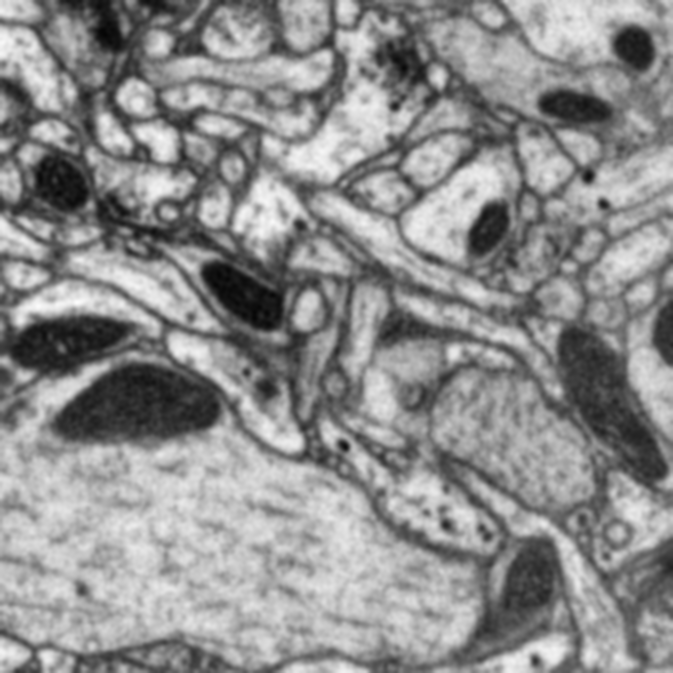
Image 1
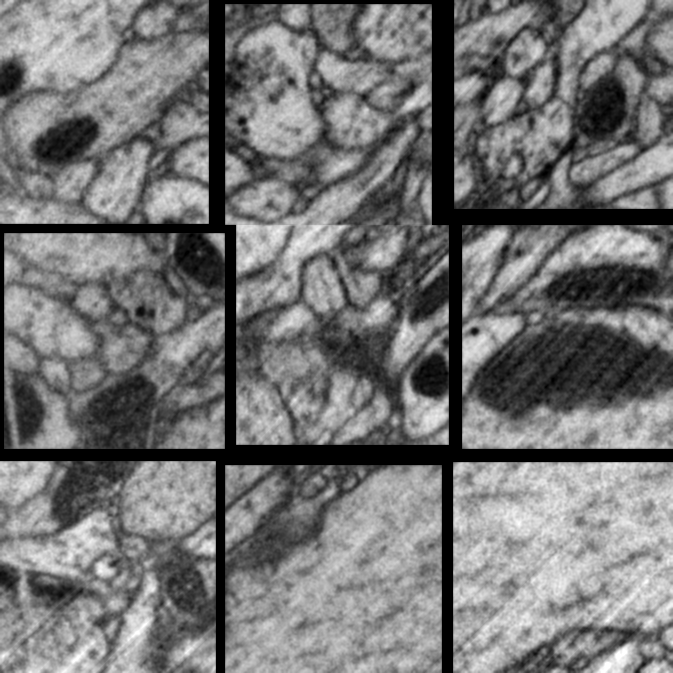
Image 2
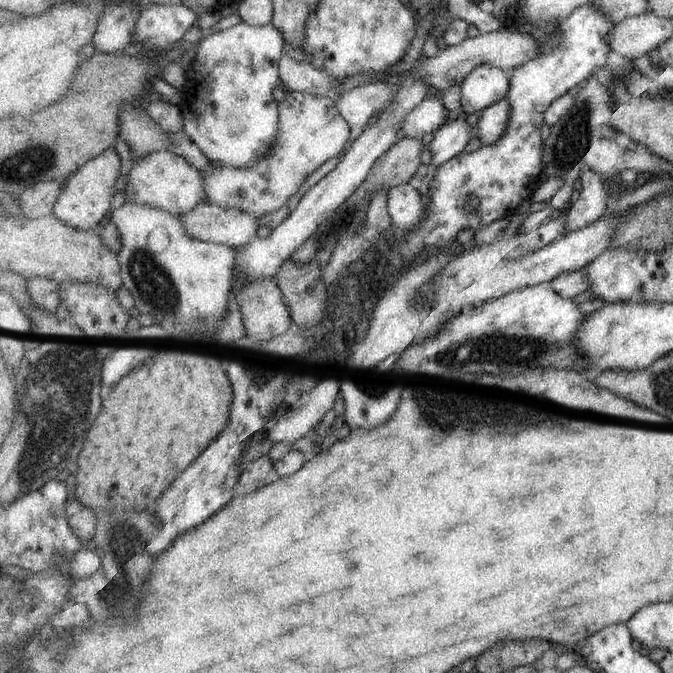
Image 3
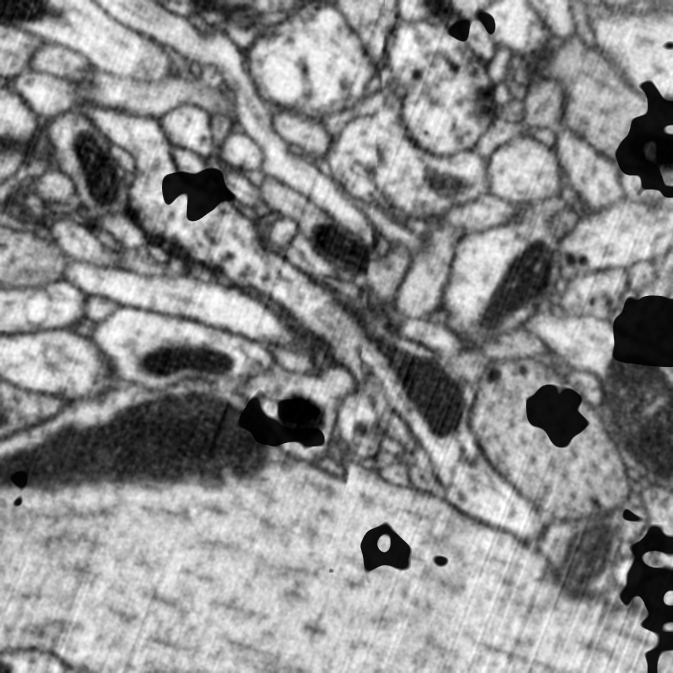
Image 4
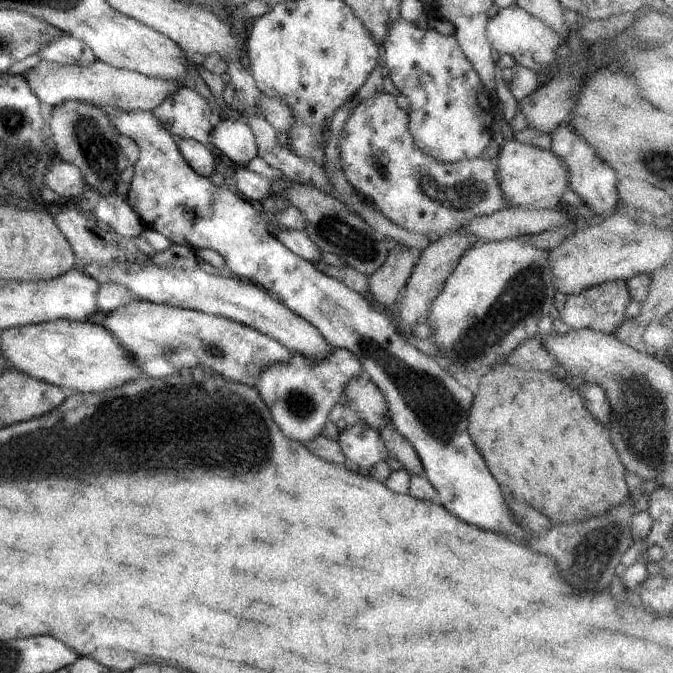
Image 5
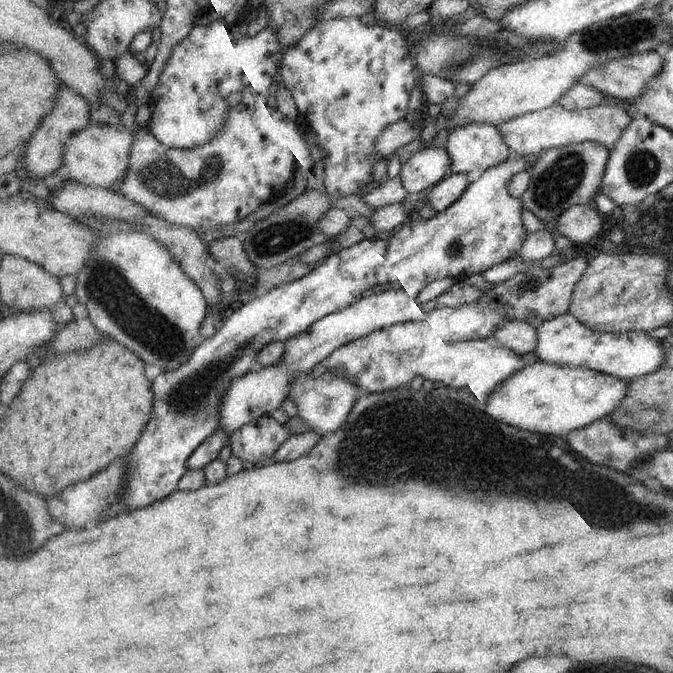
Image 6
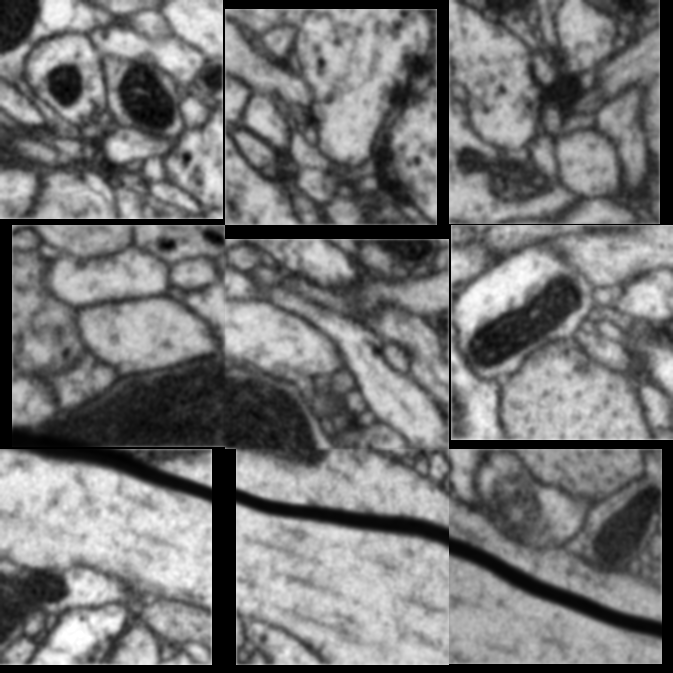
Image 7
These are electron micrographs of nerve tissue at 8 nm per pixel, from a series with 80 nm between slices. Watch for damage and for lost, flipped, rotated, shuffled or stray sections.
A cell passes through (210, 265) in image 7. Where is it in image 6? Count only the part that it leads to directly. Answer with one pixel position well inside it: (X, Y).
(521, 338)

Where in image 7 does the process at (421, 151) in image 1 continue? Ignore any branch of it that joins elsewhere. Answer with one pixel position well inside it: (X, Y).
(587, 163)

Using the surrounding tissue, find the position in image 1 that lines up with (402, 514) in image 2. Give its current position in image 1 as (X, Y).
(298, 502)

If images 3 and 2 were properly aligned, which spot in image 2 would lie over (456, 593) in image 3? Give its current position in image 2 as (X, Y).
(529, 587)

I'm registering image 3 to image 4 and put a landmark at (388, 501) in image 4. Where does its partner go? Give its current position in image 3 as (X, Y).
(295, 489)

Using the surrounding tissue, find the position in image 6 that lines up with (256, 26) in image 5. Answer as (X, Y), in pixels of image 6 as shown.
(408, 54)

